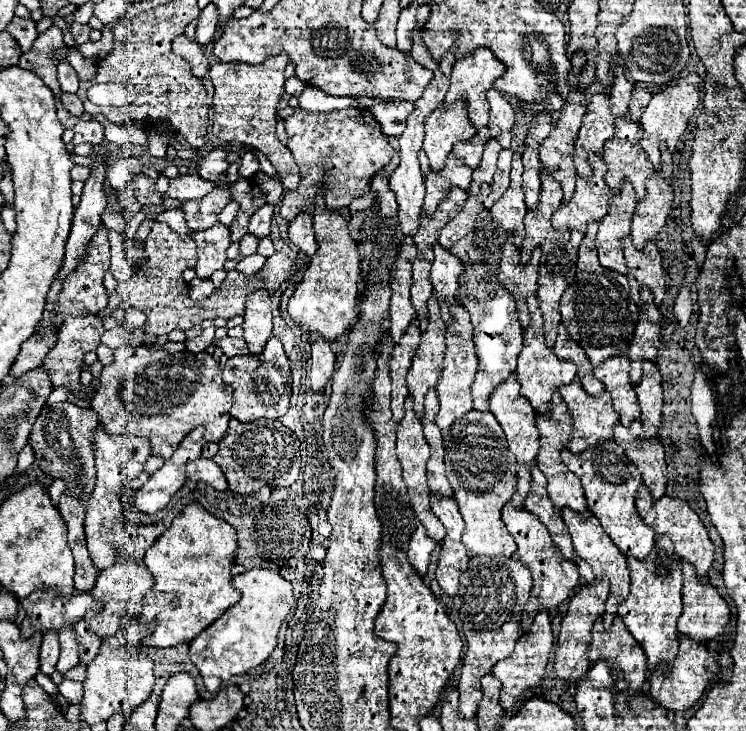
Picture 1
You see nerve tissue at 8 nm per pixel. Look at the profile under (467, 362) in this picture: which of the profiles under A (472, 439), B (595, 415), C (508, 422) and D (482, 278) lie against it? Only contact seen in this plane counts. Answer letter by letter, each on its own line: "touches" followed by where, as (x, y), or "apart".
A: touches (456, 420)
B: apart
C: apart
D: touches (475, 374)

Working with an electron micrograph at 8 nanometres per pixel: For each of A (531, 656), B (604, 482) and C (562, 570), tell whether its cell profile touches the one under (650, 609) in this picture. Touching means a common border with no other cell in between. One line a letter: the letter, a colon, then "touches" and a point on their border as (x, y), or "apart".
A: apart
B: touches (647, 555)
C: apart

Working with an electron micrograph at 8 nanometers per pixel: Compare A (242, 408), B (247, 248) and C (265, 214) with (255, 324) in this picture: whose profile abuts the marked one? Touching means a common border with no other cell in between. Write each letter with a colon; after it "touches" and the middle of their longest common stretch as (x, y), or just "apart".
A: touches (263, 349)
B: apart
C: apart

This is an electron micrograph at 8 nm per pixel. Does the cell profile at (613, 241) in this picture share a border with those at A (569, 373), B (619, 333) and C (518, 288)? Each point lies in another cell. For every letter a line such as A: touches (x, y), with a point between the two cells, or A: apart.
A: apart
B: touches (599, 259)
C: apart

